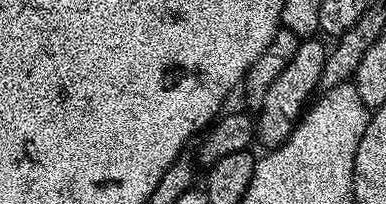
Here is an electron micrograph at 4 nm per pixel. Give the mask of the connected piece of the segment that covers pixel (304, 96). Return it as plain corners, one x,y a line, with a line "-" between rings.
318,39
299,40
292,63
288,63
288,67
284,67
284,72
276,78
276,83
268,87
268,95
264,95
264,103
256,113
256,137
266,144
267,150
283,145
292,135
295,125
302,120
312,98
319,92
318,80
324,71
327,52
327,46
322,46

